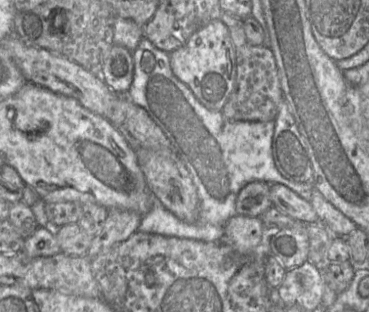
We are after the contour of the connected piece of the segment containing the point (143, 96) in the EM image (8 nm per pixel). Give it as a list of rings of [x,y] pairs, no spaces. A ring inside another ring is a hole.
[[[145,36],[133,51],[133,60],[133,82],[127,95],[134,104],[147,111],[170,140],[185,163],[199,198],[199,215],[195,223],[180,220],[156,198],[152,209],[142,217],[139,231],[205,242],[223,241],[225,224],[237,214],[237,196],[245,185],[253,181],[283,184],[301,198],[311,201],[314,190],[311,182],[291,181],[276,168],[272,153],[274,120],[230,121],[221,111],[209,110],[173,74],[170,53],[158,49]]]

